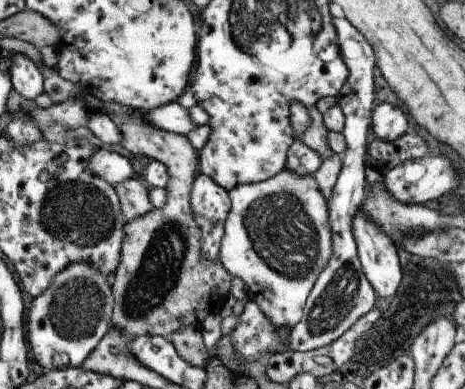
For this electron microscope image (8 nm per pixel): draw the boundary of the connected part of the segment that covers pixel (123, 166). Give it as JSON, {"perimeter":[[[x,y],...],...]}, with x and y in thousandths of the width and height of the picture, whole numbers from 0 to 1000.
{"perimeter":[[[215,380],[204,388],[204,398],[196,398],[187,429],[200,450],[226,460],[237,476],[256,476],[286,455],[290,437],[280,416],[273,404],[256,393],[239,393],[230,383]]]}

